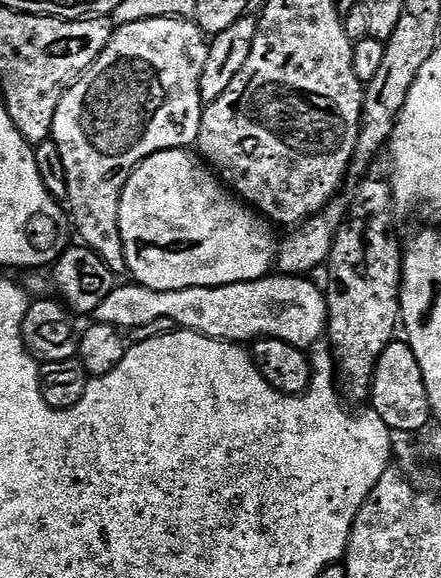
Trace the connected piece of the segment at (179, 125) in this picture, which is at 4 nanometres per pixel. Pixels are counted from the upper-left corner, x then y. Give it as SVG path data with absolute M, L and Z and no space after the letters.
M158 16L148 20L138 20L128 24L120 24L112 31L109 42L103 48L103 53L87 67L86 72L76 80L75 84L61 98L57 106L57 114L53 114L53 130L51 140L60 151L61 159L65 166L65 178L68 180L68 196L66 203L69 205L69 216L73 221L74 231L77 233L86 247L92 248L116 274L127 272L127 259L125 258L125 246L121 242L121 222L119 221L119 211L121 210L121 194L128 178L131 177L133 169L145 158L149 158L158 152L164 152L170 148L190 149L199 139L201 130L201 118L205 107L201 98L201 70L205 70L205 58L207 57L208 37L203 35L201 29L196 26L194 19L180 18L178 16Z

